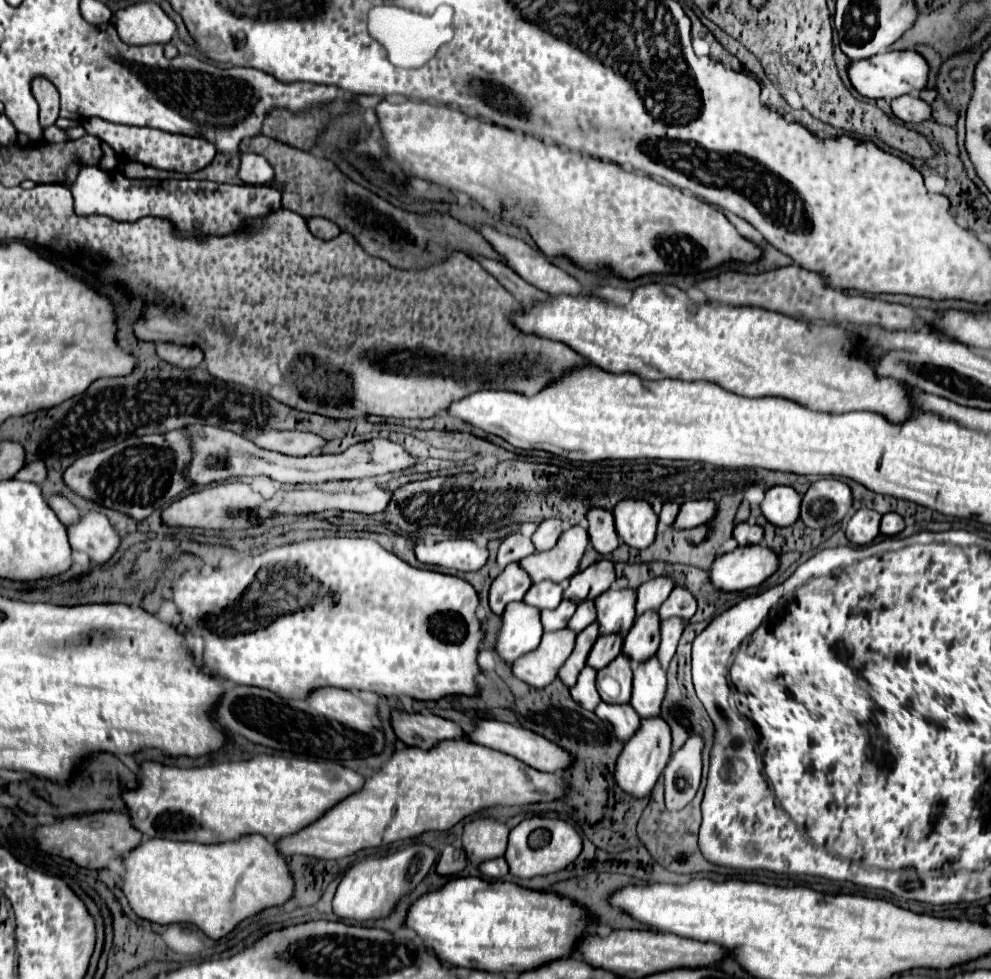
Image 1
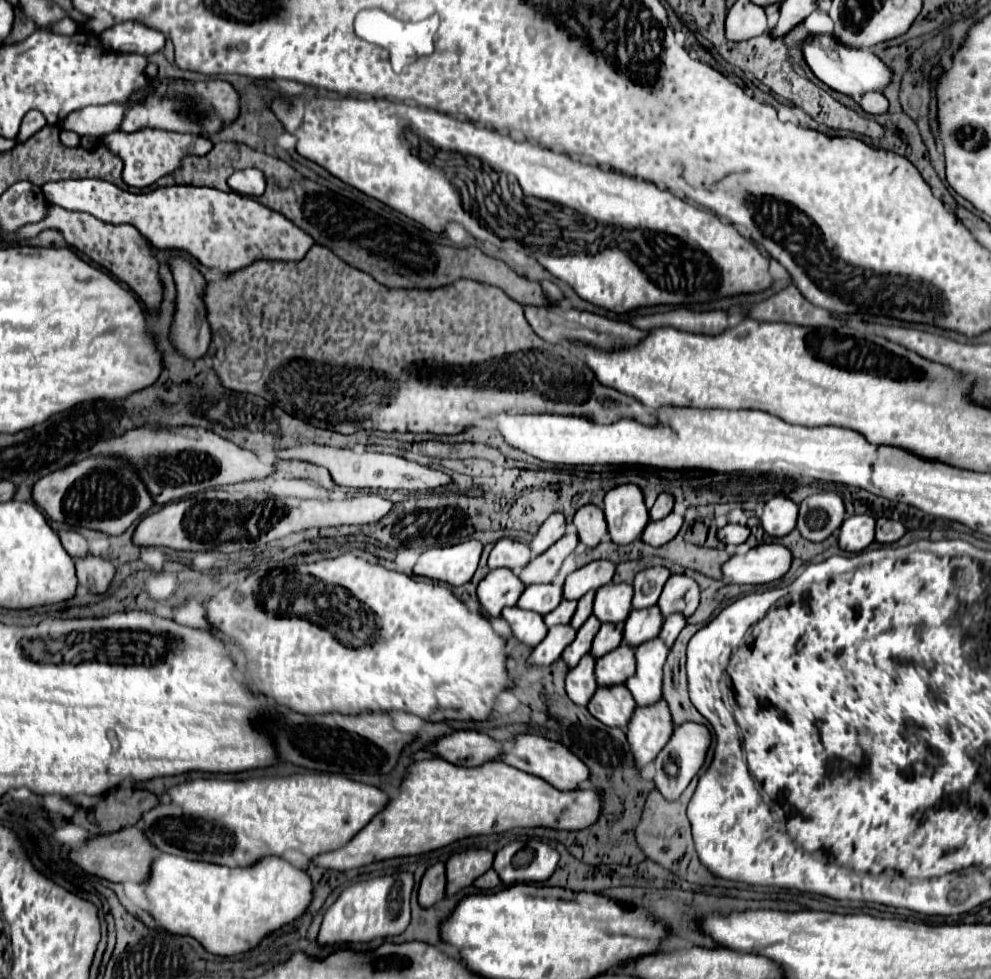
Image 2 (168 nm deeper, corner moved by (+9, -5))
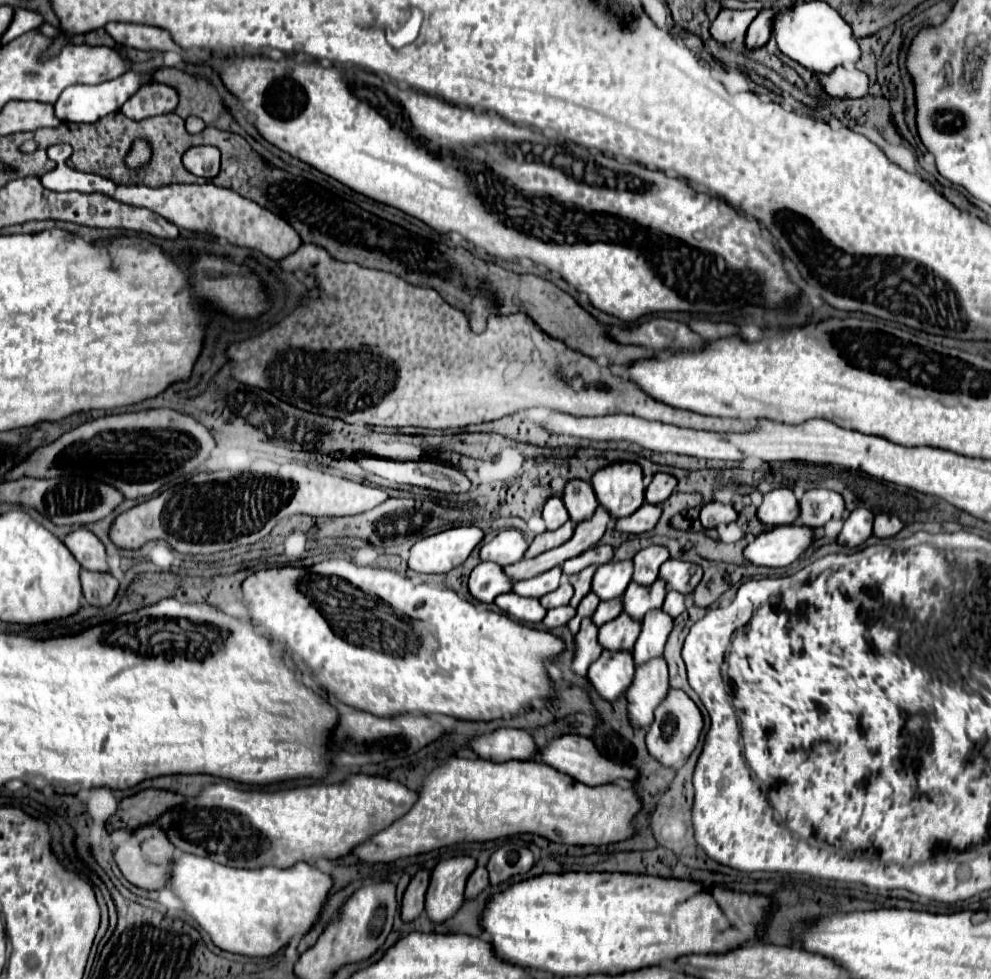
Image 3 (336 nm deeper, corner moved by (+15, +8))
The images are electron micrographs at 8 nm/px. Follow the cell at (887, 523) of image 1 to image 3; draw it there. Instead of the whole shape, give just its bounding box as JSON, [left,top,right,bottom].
[873,513,903,539]

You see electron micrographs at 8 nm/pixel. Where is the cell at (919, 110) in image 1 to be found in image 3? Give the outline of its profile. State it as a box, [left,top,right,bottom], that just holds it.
[821,67,869,97]

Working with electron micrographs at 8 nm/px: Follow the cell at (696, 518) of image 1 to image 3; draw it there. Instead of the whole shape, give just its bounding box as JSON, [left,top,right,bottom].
[617,503,663,535]

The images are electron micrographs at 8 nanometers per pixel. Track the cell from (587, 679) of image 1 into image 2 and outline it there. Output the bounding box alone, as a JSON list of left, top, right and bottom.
[567,654,597,706]

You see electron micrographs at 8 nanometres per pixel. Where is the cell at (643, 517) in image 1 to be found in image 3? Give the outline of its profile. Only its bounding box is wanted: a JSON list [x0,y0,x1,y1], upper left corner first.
[591,463,645,519]

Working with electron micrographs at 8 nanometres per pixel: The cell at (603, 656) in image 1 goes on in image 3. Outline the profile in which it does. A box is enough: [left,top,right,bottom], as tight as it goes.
[591,599,623,627]

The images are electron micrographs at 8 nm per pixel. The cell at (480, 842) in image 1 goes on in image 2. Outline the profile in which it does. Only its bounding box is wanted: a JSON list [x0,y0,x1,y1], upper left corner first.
[447,850,493,896]

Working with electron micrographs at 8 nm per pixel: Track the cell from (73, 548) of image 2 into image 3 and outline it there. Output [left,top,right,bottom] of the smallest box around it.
[63,527,109,571]

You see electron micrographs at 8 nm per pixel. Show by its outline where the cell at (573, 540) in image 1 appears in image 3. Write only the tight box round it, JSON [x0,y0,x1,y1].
[525,521,575,559]

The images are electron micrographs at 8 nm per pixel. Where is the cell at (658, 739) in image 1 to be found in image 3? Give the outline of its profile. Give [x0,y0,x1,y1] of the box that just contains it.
[625,657,667,729]

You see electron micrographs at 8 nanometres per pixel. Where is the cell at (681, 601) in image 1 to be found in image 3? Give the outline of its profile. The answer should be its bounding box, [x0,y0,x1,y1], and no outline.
[659,559,701,595]

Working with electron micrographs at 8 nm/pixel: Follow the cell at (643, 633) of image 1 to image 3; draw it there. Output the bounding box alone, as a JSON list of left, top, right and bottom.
[623,579,665,621]

